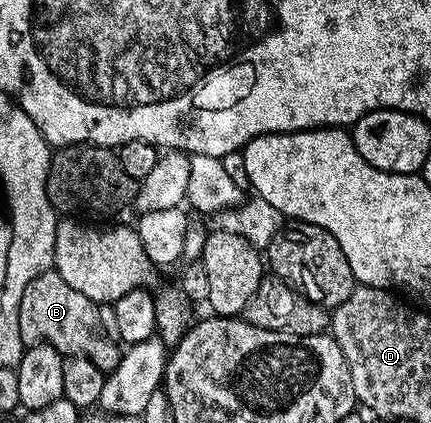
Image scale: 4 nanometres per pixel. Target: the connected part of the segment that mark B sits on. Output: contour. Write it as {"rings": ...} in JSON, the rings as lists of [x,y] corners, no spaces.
{"rings":[[[49,269],[23,290],[19,306],[19,334],[22,345],[32,346],[47,343],[62,357],[86,356],[95,366],[105,368],[119,348],[110,337],[105,335],[97,322],[97,309],[93,301],[72,289],[56,269]]]}

